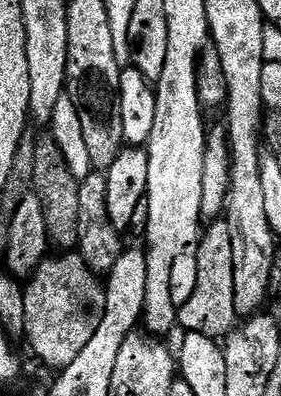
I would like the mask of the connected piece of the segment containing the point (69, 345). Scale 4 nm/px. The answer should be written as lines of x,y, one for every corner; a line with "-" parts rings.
58,253
55,259
46,257
38,264
25,284
22,297
24,299
24,321
26,322
24,339
30,342
35,357
40,362
54,367
53,369
72,365
72,361
76,361
76,356
84,349
84,345
92,341
92,333
96,333
96,325
100,325
106,292
99,276
90,271
88,265
77,253

